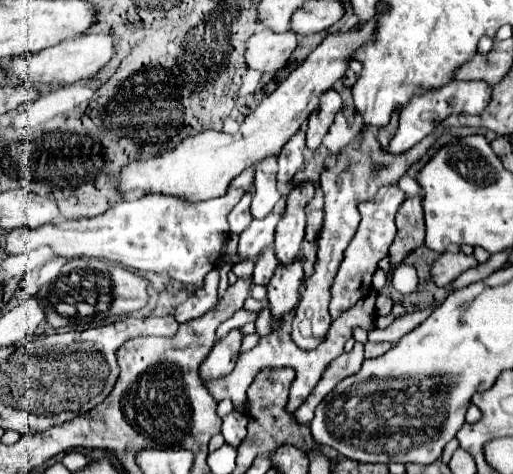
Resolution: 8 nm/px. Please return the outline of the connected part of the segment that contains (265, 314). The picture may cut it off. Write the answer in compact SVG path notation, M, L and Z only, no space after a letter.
M262 309L256 319L256 333L266 335L270 331L280 331L282 329L282 319L276 319L270 309Z

